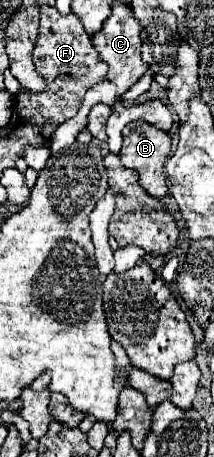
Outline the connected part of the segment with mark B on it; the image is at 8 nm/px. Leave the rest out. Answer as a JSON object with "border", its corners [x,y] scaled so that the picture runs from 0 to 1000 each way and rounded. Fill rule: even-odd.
{"border":[[[612,265],[575,282],[575,322],[565,322],[565,357],[650,379],[659,409],[706,427],[752,435],[780,422],[780,392],[771,392],[771,348],[799,335],[799,295],[687,265]]]}

